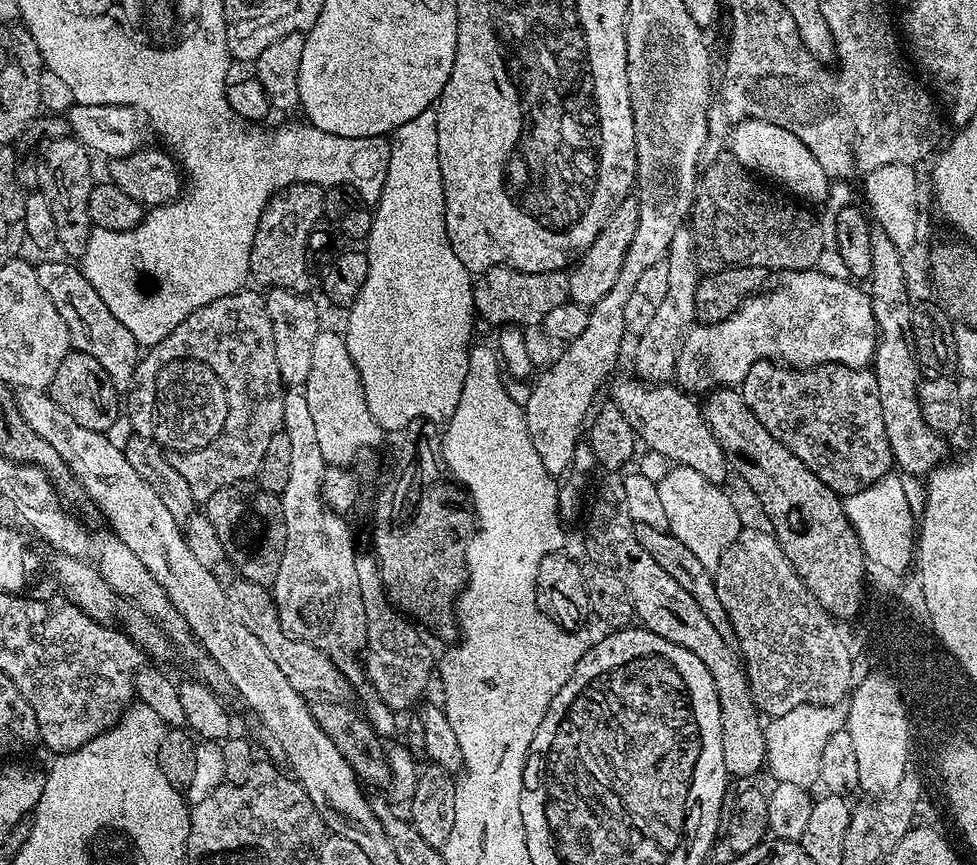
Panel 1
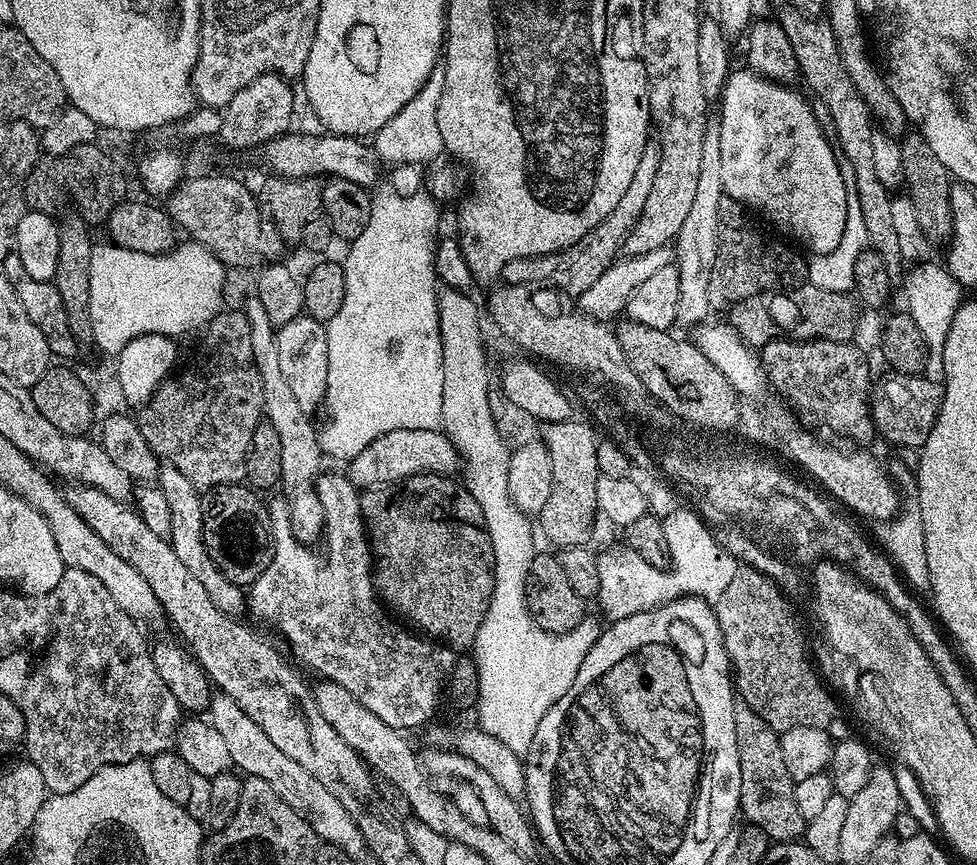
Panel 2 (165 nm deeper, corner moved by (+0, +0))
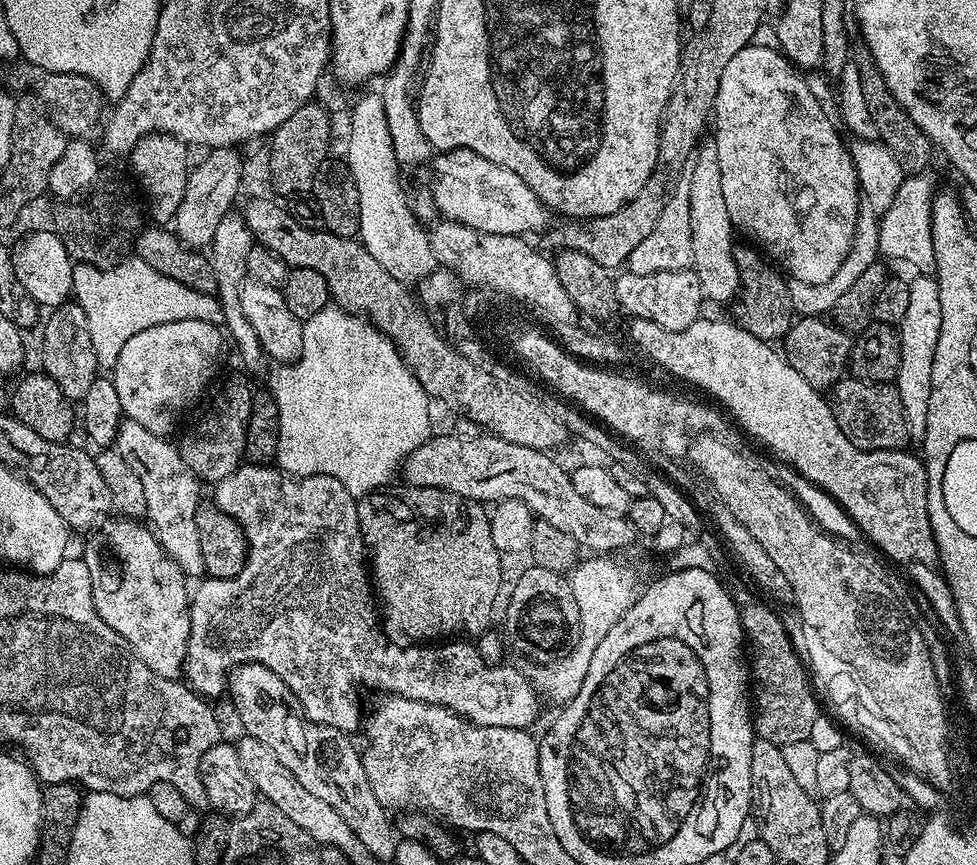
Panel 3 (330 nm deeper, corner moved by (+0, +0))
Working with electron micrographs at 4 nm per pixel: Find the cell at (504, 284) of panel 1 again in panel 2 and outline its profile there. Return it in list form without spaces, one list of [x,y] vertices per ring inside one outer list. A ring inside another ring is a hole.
[[[650,142],[642,150],[642,162],[638,162],[638,170],[634,174],[634,182],[630,182],[626,194],[618,201],[618,206],[586,238],[574,242],[574,246],[566,246],[566,250],[546,254],[545,256],[531,256],[530,258],[518,258],[514,262],[506,262],[502,273],[505,284],[526,284],[529,286],[551,286],[560,289],[561,292],[578,298],[595,282],[601,274],[614,261],[624,246],[624,240],[630,234],[630,230],[638,222],[642,214],[642,206],[646,206],[646,197],[650,194],[650,186],[654,184],[654,178],[658,174],[658,162],[660,161],[660,145]]]

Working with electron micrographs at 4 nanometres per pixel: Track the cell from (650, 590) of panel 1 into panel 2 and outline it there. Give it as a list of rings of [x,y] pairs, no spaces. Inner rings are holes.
[[[737,703],[734,710],[734,739],[738,741],[738,766],[742,770],[740,811],[751,827],[762,829],[772,842],[796,842],[804,835],[806,822],[794,802],[796,785],[782,759],[780,733],[775,732],[749,704]]]

